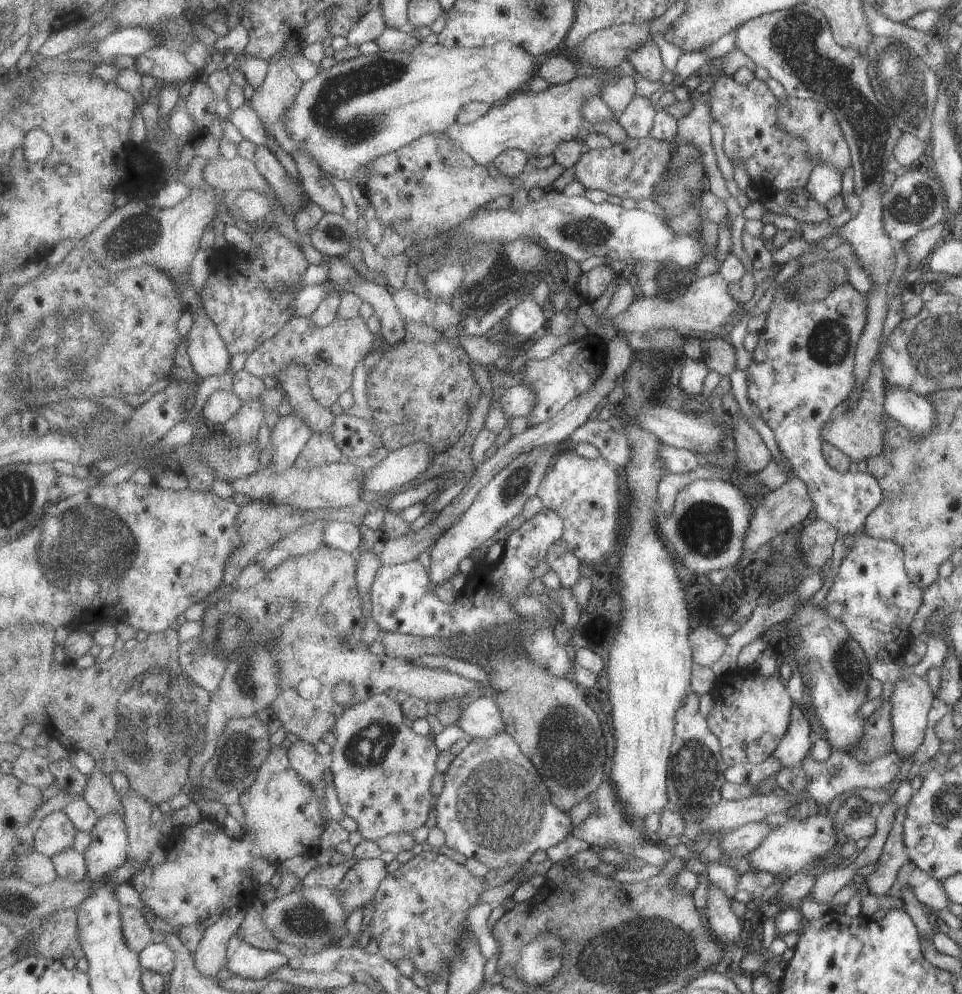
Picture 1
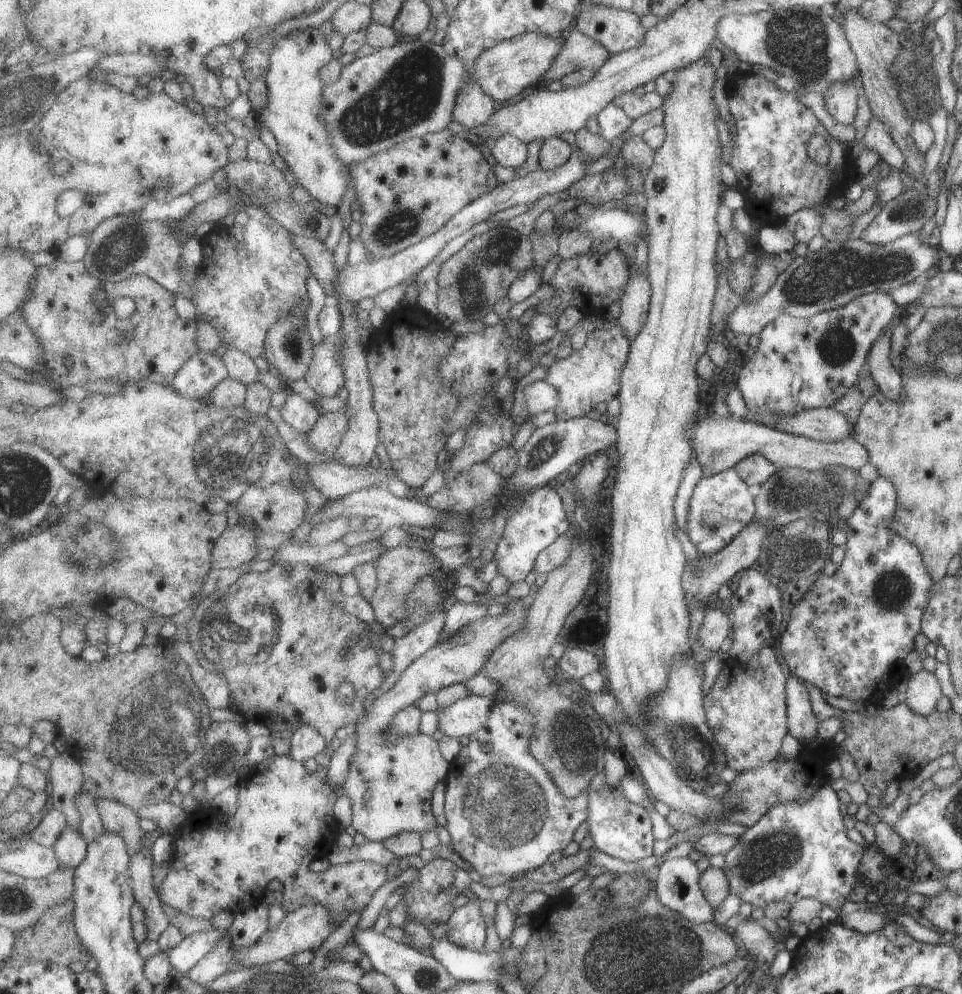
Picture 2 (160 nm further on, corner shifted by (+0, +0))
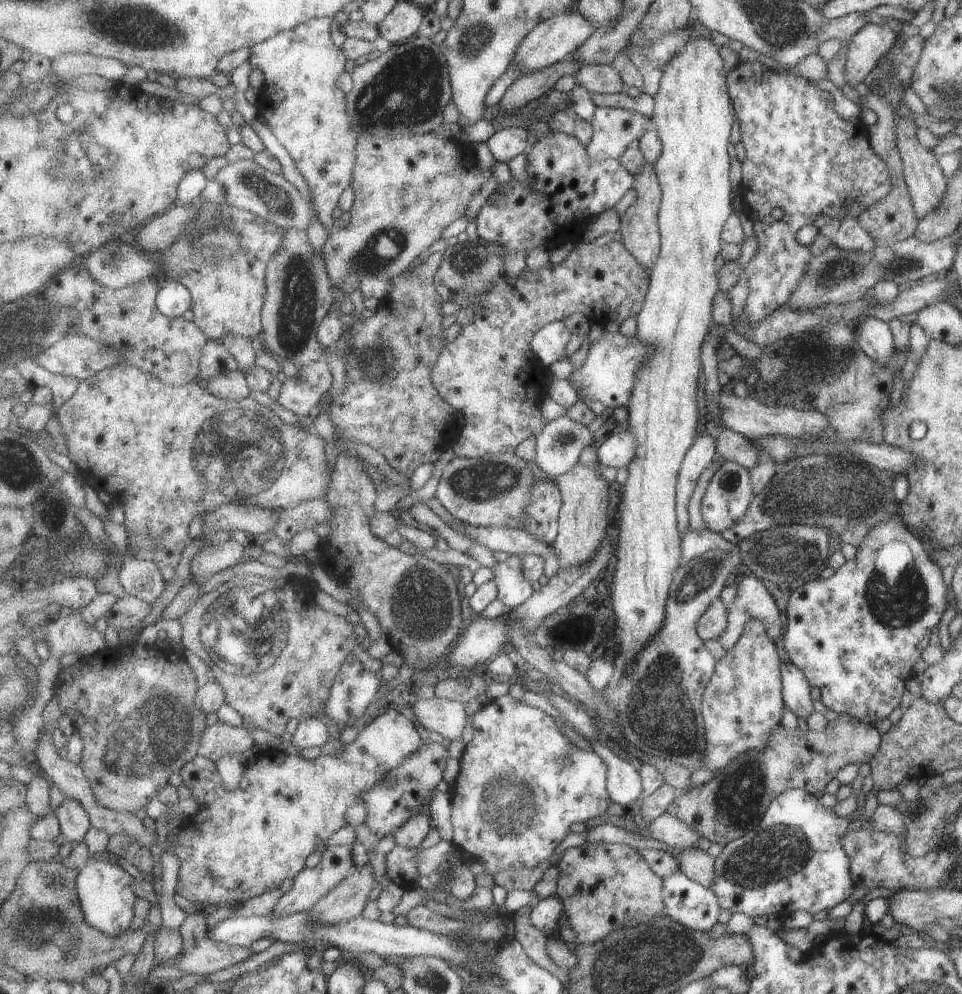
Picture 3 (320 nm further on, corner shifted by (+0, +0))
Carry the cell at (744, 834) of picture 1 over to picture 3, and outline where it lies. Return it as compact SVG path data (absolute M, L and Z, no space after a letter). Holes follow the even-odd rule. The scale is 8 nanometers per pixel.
M669 813L660 816L651 826L651 830L654 839L680 850L700 847L700 838L704 837L680 818Z

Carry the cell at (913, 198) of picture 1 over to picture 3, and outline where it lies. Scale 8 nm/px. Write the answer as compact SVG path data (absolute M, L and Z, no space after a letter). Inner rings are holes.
M852 216L844 220L838 232L832 238L836 248L842 250L854 250L854 252L868 252L878 244L876 238L872 238L872 234L854 222Z

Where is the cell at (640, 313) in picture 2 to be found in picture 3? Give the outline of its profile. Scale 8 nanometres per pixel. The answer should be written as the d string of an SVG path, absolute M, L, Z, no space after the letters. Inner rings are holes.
M647 161L640 174L635 175L635 187L639 193L639 199L631 205L623 216L622 234L628 250L636 256L636 260L642 264L644 270L652 277L656 262L660 259L663 239L661 236L660 210L662 209L662 188L659 175L654 162Z

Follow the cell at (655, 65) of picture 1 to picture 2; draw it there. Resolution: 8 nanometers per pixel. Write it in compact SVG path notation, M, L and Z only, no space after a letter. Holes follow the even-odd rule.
M585 3L575 30L594 36L598 42L606 44L613 55L644 46L649 31L642 27L642 17L632 11L610 6L596 8Z

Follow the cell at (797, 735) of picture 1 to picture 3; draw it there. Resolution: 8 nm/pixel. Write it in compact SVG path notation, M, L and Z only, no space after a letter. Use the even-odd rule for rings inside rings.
M791 662L783 666L784 702L788 710L796 714L797 719L808 718L815 712L811 696L811 689L806 676Z

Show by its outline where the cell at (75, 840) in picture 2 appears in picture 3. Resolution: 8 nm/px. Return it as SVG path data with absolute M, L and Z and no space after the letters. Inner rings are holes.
M74 798L65 799L55 814L60 818L63 835L68 841L84 842L87 840L88 832L93 823L88 810L82 806L82 802L78 802Z

